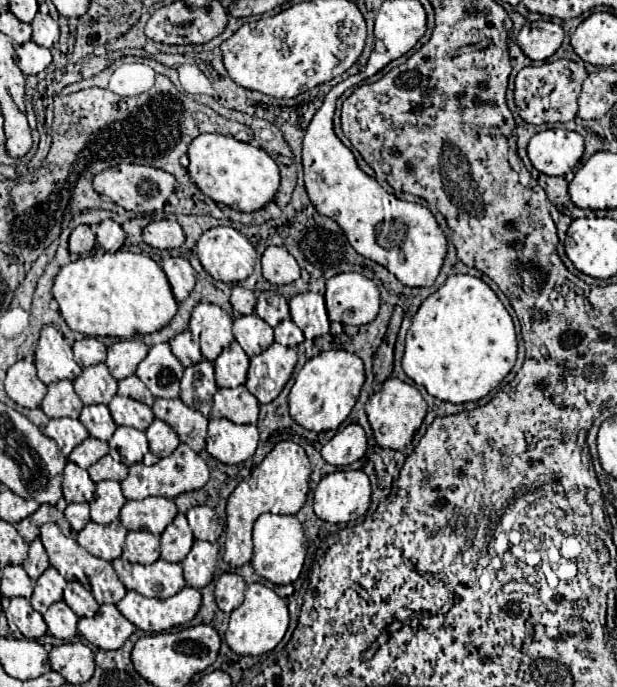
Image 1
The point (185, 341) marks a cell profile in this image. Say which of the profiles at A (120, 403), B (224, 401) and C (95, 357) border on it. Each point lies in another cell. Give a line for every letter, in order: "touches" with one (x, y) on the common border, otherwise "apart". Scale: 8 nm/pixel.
A: apart
B: apart
C: apart

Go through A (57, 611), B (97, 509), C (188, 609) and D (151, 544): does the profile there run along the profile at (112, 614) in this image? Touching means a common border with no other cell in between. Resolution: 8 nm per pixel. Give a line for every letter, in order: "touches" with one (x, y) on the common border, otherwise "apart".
A: touches (76, 625)
B: apart
C: touches (125, 617)
D: apart

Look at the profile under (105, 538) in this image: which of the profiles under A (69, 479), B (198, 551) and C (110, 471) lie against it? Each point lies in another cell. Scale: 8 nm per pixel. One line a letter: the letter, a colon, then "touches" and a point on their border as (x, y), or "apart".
A: apart
B: apart
C: apart

